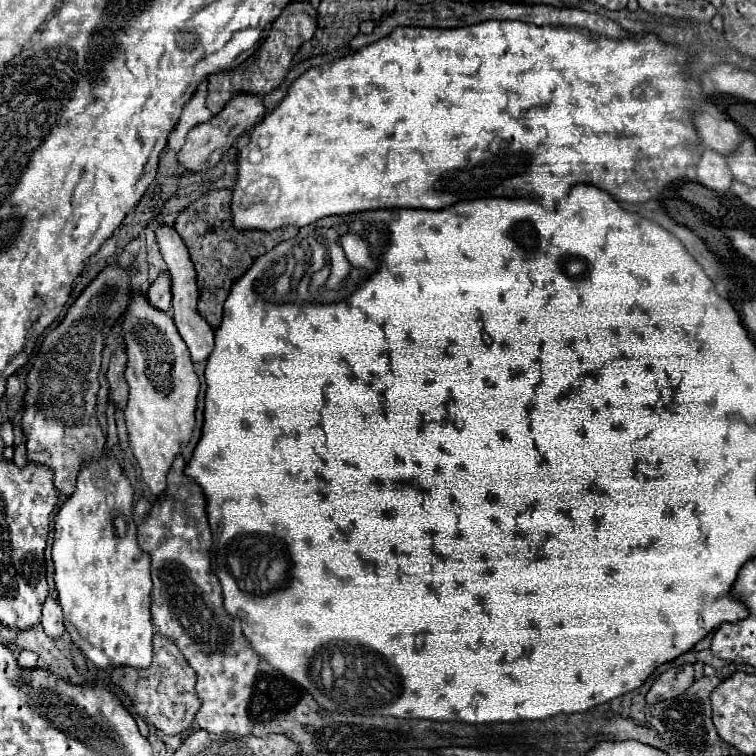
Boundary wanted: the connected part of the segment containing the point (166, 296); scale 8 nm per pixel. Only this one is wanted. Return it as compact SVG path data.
M158 277L156 283L150 287L148 291L148 303L160 311L168 311L170 303L172 303L172 295L170 295L170 279L168 277Z

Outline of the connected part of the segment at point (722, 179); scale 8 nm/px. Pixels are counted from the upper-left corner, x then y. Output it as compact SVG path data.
M704 149L700 163L696 165L696 175L698 175L698 183L702 183L704 187L712 189L712 191L728 191L734 175L726 163L724 157L720 157L716 151L712 149Z

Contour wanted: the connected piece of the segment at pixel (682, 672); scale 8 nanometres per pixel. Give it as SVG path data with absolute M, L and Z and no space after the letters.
M692 665L672 667L654 681L650 691L646 693L646 703L658 703L658 701L672 699L672 697L684 693L688 689L688 685L692 685L692 681L694 681Z

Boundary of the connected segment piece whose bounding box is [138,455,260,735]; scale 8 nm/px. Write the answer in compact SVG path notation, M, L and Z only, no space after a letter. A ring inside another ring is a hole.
M176 457L170 473L168 473L168 493L162 501L154 503L152 511L138 527L138 545L142 551L152 557L152 621L158 627L158 633L166 635L176 643L182 651L190 667L198 675L198 695L202 699L202 707L198 709L198 725L208 733L252 733L255 721L250 714L250 704L253 698L254 684L259 676L258 663L260 657L252 649L252 645L244 639L244 635L232 629L232 617L226 613L222 603L222 589L218 577L212 571L210 547L212 533L206 523L206 499L198 483L184 475L184 459Z

